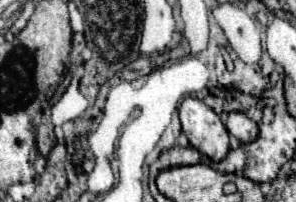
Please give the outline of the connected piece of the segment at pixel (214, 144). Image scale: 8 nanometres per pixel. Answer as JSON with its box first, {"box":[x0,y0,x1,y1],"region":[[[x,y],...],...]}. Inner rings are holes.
{"box":[179,98,229,162],"region":[[[185,98],[179,108],[179,120],[189,144],[213,162],[219,162],[229,152],[229,132],[221,118],[197,98]]]}

